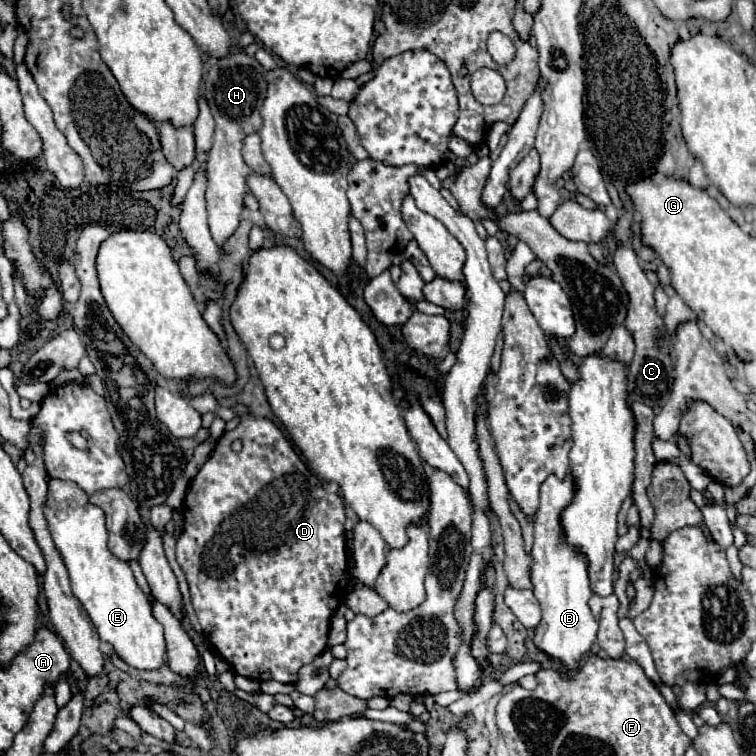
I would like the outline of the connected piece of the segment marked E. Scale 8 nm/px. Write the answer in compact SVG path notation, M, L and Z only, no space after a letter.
M50 479L44 505L44 519L56 549L68 569L72 591L88 611L102 641L112 643L114 651L136 669L158 669L166 659L166 641L162 625L152 615L142 589L136 585L128 563L118 561L108 549L106 515L88 501L88 495L74 481Z

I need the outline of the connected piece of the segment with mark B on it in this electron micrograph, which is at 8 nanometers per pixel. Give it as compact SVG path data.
M568 473L564 479L558 479L554 475L546 477L546 481L540 485L540 505L536 511L532 547L532 585L534 595L542 607L542 623L536 627L534 643L550 657L560 659L566 671L576 671L580 667L580 659L584 657L584 653L590 651L598 631L598 623L588 607L592 589L588 579L586 555L578 547L566 543L564 529L560 525L562 511L566 509L566 505L570 505L574 493L576 481L572 473Z

